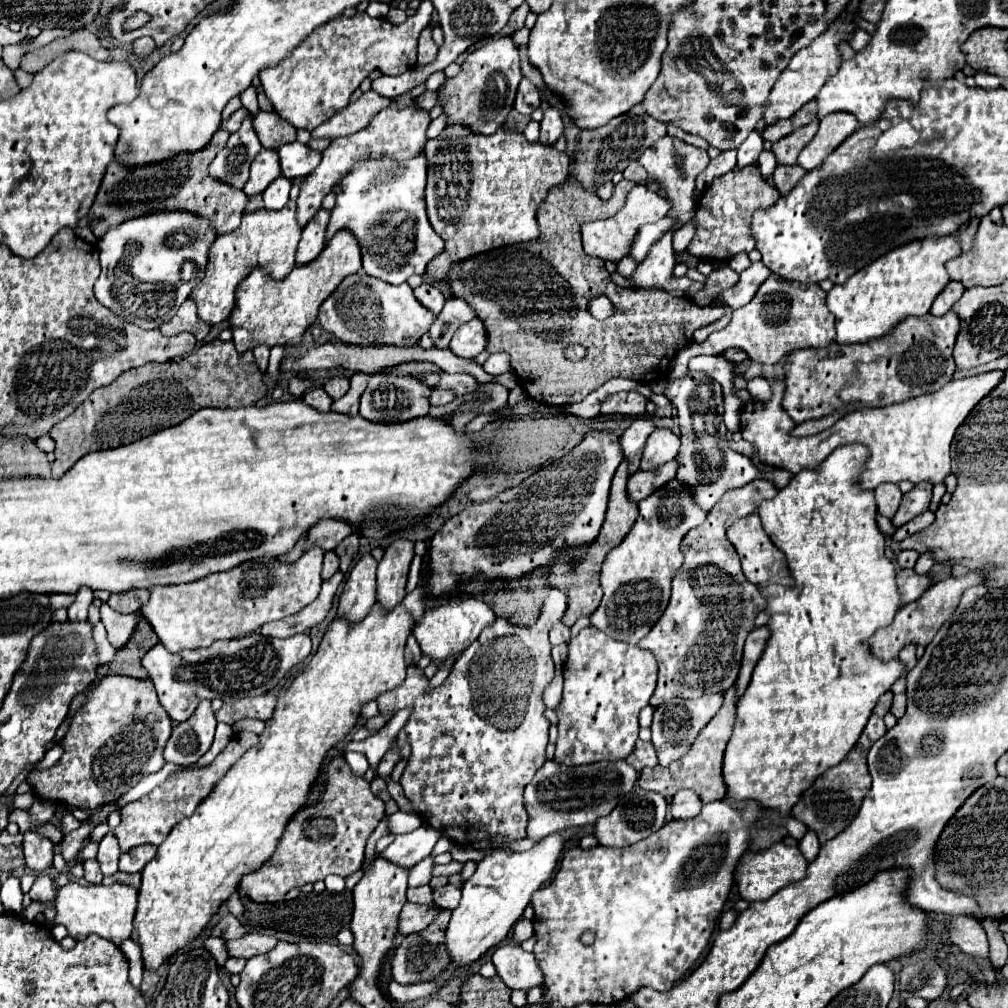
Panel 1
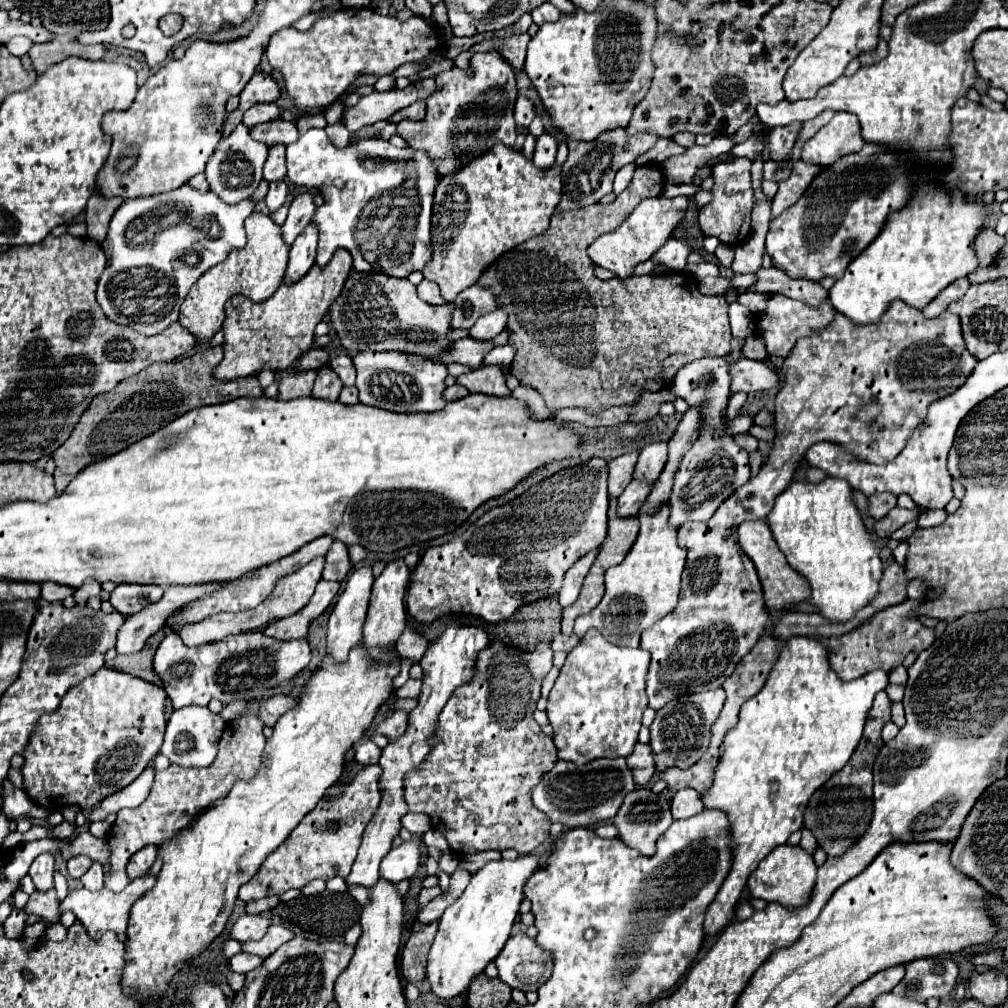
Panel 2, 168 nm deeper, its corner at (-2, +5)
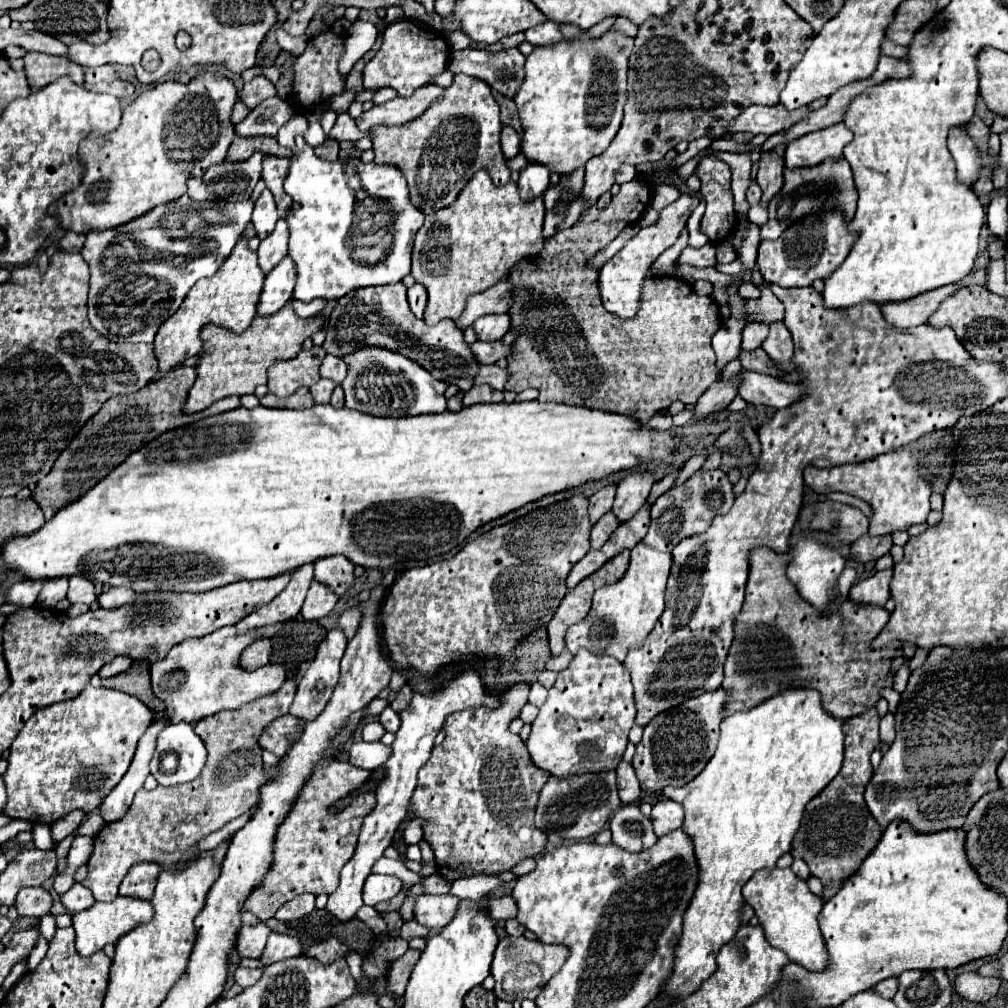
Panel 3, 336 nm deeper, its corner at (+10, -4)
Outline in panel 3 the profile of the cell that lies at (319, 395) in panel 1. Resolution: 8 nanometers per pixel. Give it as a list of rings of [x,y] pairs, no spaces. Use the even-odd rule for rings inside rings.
[[[320,379],[316,385],[310,387],[310,393],[316,403],[330,403],[330,395],[332,395],[334,387],[336,387],[336,383],[332,383],[330,379]]]

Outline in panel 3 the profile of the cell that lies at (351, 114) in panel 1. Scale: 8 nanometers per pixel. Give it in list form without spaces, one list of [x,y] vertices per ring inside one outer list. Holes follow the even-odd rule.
[[[426,85],[414,91],[412,97],[404,99],[404,97],[396,97],[384,105],[372,107],[370,111],[362,113],[360,119],[356,119],[356,126],[362,130],[369,130],[370,127],[376,125],[404,125],[410,123],[412,119],[420,117],[430,105],[432,101],[440,99],[440,95],[444,95],[444,89],[438,85]]]

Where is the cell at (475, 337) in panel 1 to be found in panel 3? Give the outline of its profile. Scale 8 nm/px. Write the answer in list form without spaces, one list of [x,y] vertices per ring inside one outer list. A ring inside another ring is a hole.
[[[484,315],[474,321],[474,331],[480,341],[498,341],[510,331],[508,315]]]

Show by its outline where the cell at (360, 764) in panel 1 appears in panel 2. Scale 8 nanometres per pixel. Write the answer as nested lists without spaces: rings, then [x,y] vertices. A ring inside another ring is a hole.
[[[366,740],[362,742],[358,748],[356,748],[356,762],[362,764],[362,766],[368,766],[368,764],[376,764],[378,758],[380,758],[380,748],[372,742],[372,740]]]

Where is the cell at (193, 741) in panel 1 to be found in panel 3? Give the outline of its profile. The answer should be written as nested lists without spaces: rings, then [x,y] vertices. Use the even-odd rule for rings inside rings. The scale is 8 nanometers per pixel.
[[[180,721],[164,727],[162,733],[158,735],[158,747],[150,761],[150,773],[156,777],[160,785],[178,785],[196,779],[204,763],[206,763],[206,747],[202,739],[194,733],[194,727],[190,723]]]

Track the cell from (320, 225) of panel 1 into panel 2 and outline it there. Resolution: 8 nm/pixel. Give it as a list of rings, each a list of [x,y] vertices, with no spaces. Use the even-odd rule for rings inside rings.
[[[308,224],[308,228],[304,228],[304,232],[294,240],[290,248],[290,262],[284,282],[296,282],[298,278],[302,278],[314,266],[314,260],[316,260],[316,226]]]

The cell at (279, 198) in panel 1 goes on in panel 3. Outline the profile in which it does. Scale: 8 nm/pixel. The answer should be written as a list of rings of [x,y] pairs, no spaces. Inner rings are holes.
[[[268,189],[262,191],[262,195],[256,199],[254,203],[254,213],[252,213],[252,223],[256,229],[256,235],[260,239],[268,237],[274,231],[274,225],[278,221],[278,213],[276,213],[276,203],[272,199],[272,193]]]

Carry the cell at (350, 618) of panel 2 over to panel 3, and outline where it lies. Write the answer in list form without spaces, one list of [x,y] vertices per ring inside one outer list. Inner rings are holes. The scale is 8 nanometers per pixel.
[[[332,629],[328,633],[328,637],[324,639],[324,643],[320,645],[316,659],[312,661],[312,665],[304,673],[302,681],[298,683],[296,699],[290,705],[290,713],[292,715],[296,715],[298,719],[304,719],[304,721],[312,721],[312,719],[316,719],[316,715],[320,715],[320,711],[324,711],[324,707],[326,707],[326,703],[328,703],[328,699],[330,699],[336,683],[338,683],[340,659],[344,655],[344,651],[346,651],[346,637],[344,637],[342,629]]]

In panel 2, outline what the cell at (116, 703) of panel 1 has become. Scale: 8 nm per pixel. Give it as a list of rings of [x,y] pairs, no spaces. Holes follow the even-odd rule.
[[[106,666],[84,678],[80,684],[66,692],[56,712],[44,714],[40,718],[26,750],[22,752],[26,758],[22,766],[26,794],[34,800],[34,804],[46,808],[48,812],[56,812],[66,804],[92,810],[106,796],[126,788],[144,772],[148,762],[160,754],[166,730],[166,700],[168,696],[162,686],[144,682],[136,676],[128,676]]]

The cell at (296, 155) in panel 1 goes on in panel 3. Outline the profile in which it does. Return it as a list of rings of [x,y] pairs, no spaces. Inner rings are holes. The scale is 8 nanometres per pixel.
[[[296,137],[298,157],[292,159],[288,177],[284,181],[286,193],[292,201],[300,203],[300,211],[286,217],[290,229],[290,257],[296,263],[298,281],[294,287],[294,299],[312,301],[316,297],[322,299],[340,299],[346,293],[372,287],[372,285],[388,285],[398,283],[410,273],[410,257],[412,245],[418,229],[424,223],[424,213],[412,205],[408,199],[408,187],[404,175],[396,167],[364,163],[360,158],[349,158],[347,161],[322,161],[314,155],[314,149],[306,145],[304,137]],[[360,191],[366,195],[366,221],[358,221],[358,195]]]

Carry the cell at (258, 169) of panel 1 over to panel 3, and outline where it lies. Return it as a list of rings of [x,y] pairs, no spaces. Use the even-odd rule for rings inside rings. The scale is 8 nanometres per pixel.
[[[268,155],[264,159],[262,179],[264,179],[266,187],[272,191],[278,207],[286,209],[286,215],[288,215],[290,207],[292,207],[292,199],[290,199],[290,195],[284,193],[284,175],[288,175],[288,159]]]

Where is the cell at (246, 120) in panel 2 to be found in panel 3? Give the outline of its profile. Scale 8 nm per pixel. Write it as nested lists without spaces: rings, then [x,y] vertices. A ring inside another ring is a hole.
[[[272,97],[262,101],[258,107],[250,111],[250,115],[236,125],[236,133],[242,137],[256,137],[256,135],[270,135],[274,137],[278,129],[294,115],[290,105],[280,97]]]

